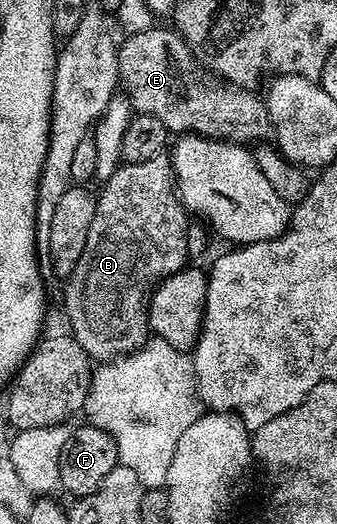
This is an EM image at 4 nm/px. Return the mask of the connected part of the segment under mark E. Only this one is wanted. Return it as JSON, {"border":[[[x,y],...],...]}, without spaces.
{"border":[[[154,26],[124,39],[117,50],[120,83],[129,87],[127,96],[138,113],[154,115],[173,134],[190,132],[246,146],[264,141],[270,135],[264,99],[260,95],[252,96],[248,87],[222,82],[206,74],[176,31]]]}

